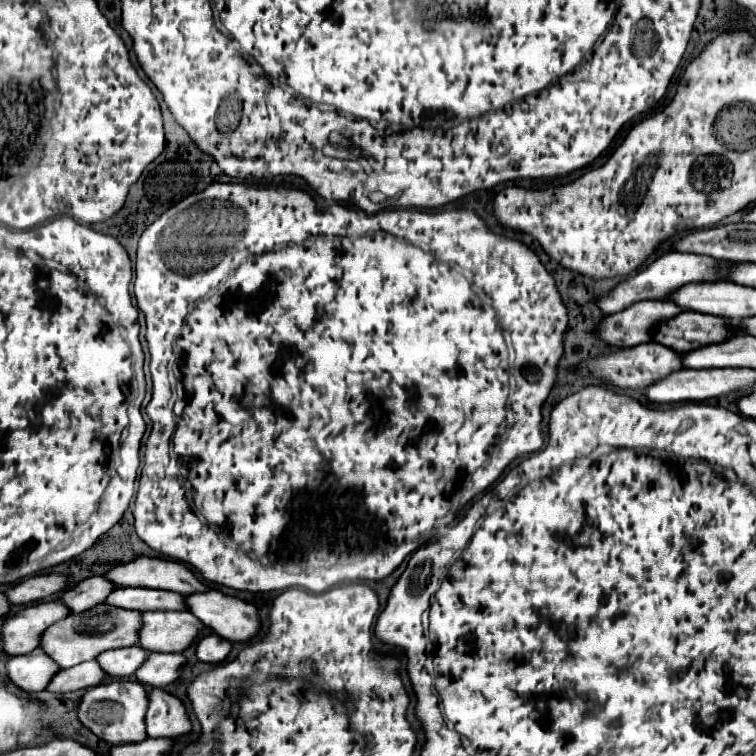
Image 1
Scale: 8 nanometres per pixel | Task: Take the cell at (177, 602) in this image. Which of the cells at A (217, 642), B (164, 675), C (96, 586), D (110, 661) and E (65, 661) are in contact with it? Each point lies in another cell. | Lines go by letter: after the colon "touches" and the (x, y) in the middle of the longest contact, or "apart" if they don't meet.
A: apart
B: apart
C: touches (108, 595)
D: apart
E: touches (122, 607)

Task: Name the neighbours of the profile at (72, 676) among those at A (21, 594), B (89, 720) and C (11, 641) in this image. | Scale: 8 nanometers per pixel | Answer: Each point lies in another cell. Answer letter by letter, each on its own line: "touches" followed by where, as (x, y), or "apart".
A: apart
B: touches (95, 685)
C: apart

